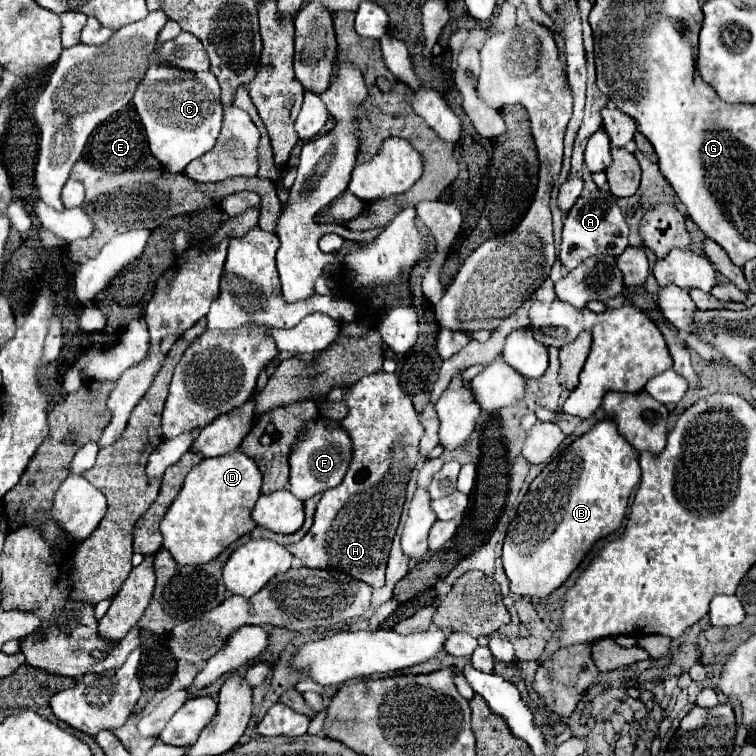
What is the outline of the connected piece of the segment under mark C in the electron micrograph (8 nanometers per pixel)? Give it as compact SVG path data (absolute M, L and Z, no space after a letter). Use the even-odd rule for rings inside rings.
M154 58L132 102L146 128L152 154L174 174L184 172L192 160L210 152L222 130L220 86L210 72L192 74L178 68L164 68L164 64Z

